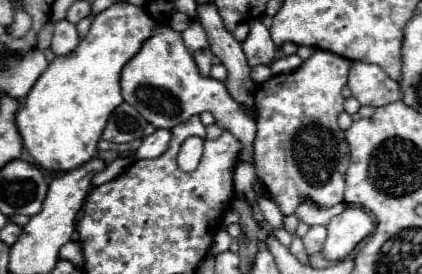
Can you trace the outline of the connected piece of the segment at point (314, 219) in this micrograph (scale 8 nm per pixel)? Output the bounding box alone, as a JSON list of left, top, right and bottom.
[297,202,347,226]

